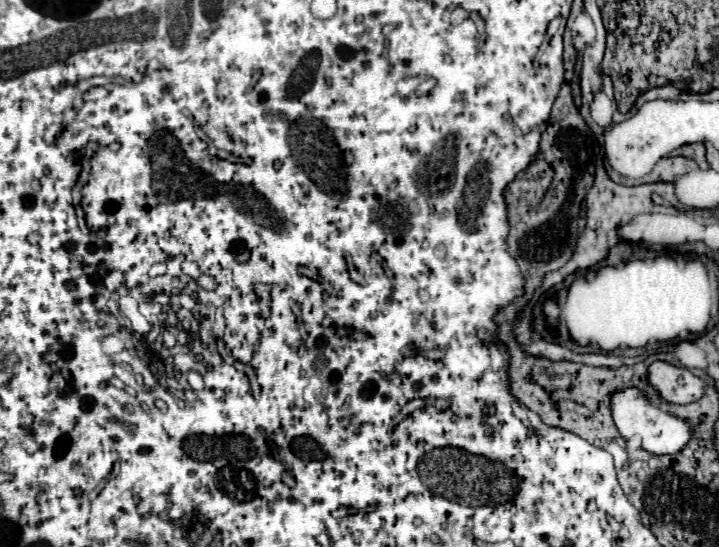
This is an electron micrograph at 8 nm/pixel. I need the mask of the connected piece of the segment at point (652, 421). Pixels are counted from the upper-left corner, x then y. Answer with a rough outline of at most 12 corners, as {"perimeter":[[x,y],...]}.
{"perimeter":[[638,389],[612,395],[624,439],[640,435],[656,455],[680,451],[692,435],[684,419],[660,411]]}

